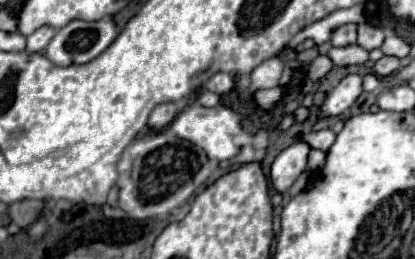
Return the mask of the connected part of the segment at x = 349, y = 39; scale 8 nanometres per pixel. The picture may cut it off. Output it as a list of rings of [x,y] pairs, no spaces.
[[[354,23],[342,25],[332,33],[334,47],[346,47],[346,45],[354,45],[354,43],[356,43],[356,25]]]

